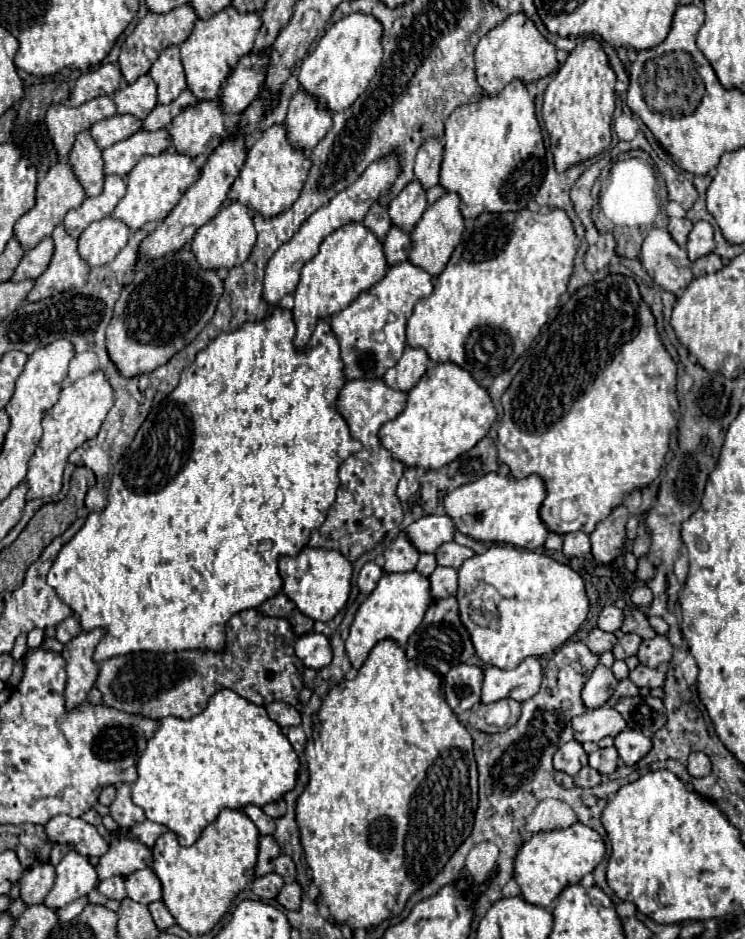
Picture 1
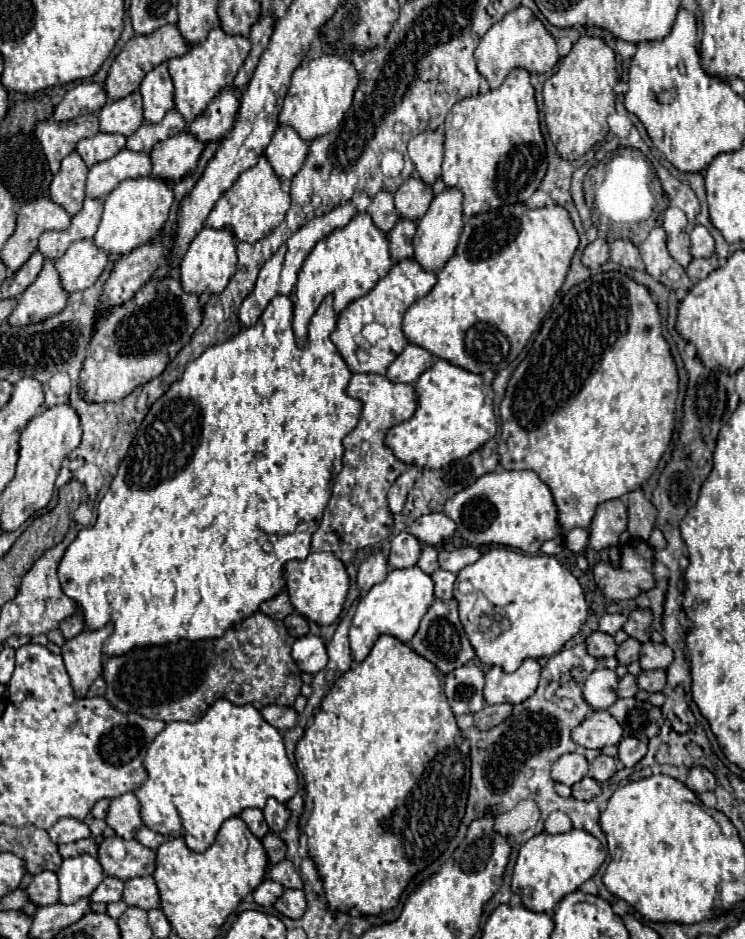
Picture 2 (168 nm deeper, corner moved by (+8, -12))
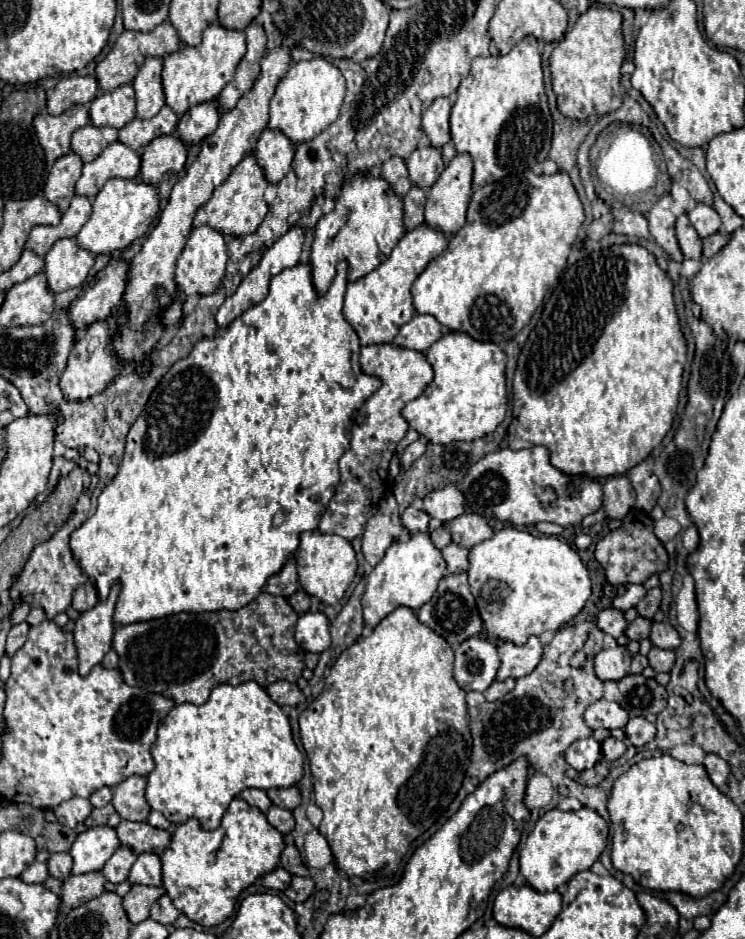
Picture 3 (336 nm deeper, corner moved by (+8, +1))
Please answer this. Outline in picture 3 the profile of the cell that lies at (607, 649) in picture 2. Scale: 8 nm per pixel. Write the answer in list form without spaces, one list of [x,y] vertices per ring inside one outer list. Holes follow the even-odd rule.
[[[612,606],[606,608],[606,610],[602,610],[598,614],[598,620],[596,622],[598,622],[600,630],[604,630],[606,634],[610,634],[614,638],[620,638],[626,632],[626,626],[628,626],[628,622],[624,618],[624,612],[622,610],[616,610]]]

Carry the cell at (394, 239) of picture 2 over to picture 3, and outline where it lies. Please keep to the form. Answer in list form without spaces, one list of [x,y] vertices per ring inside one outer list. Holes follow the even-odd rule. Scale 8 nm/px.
[[[412,186],[412,190],[404,196],[404,228],[414,230],[424,222],[424,198],[426,192],[418,186]]]

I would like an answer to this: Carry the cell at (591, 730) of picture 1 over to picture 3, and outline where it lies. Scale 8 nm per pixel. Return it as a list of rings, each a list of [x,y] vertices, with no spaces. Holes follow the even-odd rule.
[[[600,698],[598,702],[590,704],[588,710],[584,712],[586,724],[596,730],[596,728],[624,728],[628,722],[628,712],[618,704],[618,702],[610,702],[606,698]]]

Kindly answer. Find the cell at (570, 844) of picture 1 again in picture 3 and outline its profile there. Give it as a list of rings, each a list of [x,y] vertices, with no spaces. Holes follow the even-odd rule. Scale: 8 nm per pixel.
[[[582,806],[580,810],[548,810],[526,838],[526,846],[520,850],[520,872],[532,888],[538,892],[552,892],[566,884],[574,874],[588,870],[608,842],[608,822],[594,810]]]

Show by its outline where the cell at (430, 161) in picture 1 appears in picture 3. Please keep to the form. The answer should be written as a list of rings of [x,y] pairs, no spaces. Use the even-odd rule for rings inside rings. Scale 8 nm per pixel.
[[[440,96],[422,116],[422,130],[428,134],[430,144],[436,148],[442,148],[450,140],[450,124],[448,124],[450,110],[452,110],[452,100]]]

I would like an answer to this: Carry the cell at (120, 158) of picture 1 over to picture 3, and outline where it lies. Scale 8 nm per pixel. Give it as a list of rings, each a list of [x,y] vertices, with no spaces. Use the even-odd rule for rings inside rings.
[[[114,142],[114,144],[110,144],[96,160],[84,164],[82,176],[80,176],[78,182],[76,182],[76,194],[78,194],[78,196],[94,198],[94,196],[100,192],[100,188],[102,188],[110,178],[134,180],[134,178],[138,176],[138,172],[140,172],[140,156],[138,156],[132,148],[124,146],[122,142]]]

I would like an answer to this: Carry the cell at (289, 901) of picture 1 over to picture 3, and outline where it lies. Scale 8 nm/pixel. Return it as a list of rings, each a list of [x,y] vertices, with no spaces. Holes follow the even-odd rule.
[[[294,876],[288,890],[284,892],[290,900],[294,902],[304,902],[310,894],[314,892],[314,882],[312,878],[300,878],[300,876]]]

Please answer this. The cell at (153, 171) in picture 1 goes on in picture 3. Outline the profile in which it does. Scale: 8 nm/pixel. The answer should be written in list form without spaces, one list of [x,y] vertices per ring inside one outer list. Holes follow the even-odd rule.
[[[112,178],[96,194],[96,198],[92,202],[90,220],[78,232],[76,242],[80,242],[80,246],[84,246],[84,250],[88,250],[94,256],[122,252],[136,238],[146,234],[146,230],[158,216],[158,210],[160,210],[158,204],[160,204],[160,200],[158,200],[158,192],[154,186],[144,184],[142,180]]]

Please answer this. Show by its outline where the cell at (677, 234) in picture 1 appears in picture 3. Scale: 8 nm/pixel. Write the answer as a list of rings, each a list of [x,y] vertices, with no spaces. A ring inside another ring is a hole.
[[[686,214],[678,216],[676,238],[680,242],[680,248],[684,252],[684,258],[702,260],[702,240],[700,240],[698,232],[692,228],[692,224],[690,224],[690,220],[688,220]]]

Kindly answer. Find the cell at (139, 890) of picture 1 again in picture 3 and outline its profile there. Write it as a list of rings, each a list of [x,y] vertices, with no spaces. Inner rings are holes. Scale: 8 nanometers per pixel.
[[[140,854],[134,862],[128,880],[132,884],[146,884],[146,886],[162,886],[162,862],[158,854]]]

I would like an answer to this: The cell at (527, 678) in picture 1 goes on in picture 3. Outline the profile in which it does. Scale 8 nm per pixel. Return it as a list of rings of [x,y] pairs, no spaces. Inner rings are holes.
[[[530,636],[528,642],[522,646],[516,646],[512,642],[502,642],[498,646],[498,652],[500,652],[500,668],[496,680],[522,678],[538,666],[542,658],[542,644],[538,636]]]

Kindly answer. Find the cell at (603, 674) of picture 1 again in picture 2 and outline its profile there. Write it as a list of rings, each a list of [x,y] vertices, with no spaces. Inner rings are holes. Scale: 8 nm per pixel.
[[[596,669],[590,673],[584,685],[584,701],[594,709],[602,711],[608,709],[612,703],[616,703],[616,687],[618,687],[618,677],[612,669]]]

